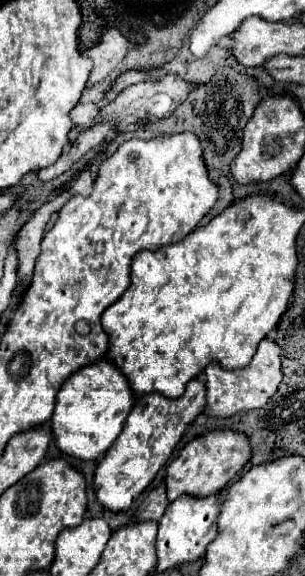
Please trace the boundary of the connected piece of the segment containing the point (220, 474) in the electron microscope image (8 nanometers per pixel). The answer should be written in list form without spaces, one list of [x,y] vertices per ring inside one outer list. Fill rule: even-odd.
[[[219,428],[193,438],[181,448],[179,456],[167,468],[165,484],[167,484],[169,502],[179,498],[181,494],[209,496],[221,492],[249,462],[249,458],[251,458],[251,442],[243,432],[235,432],[231,428]]]

